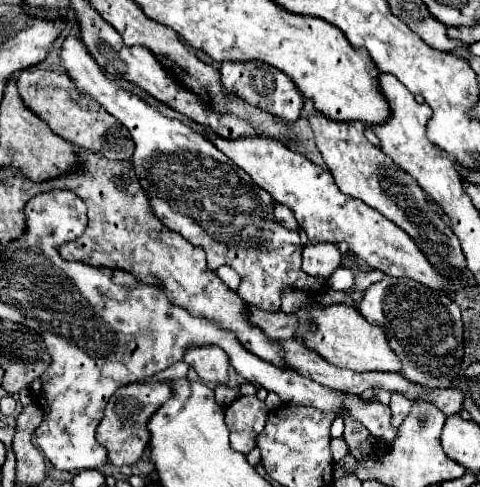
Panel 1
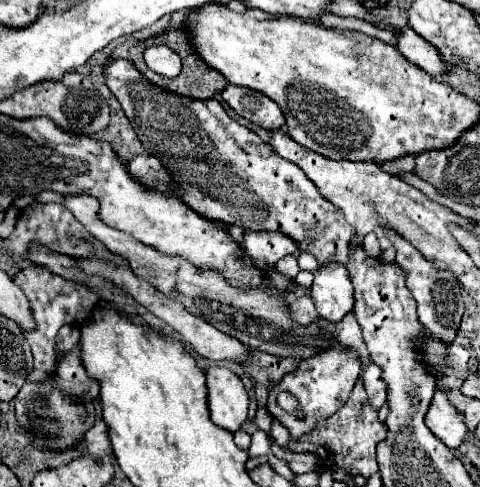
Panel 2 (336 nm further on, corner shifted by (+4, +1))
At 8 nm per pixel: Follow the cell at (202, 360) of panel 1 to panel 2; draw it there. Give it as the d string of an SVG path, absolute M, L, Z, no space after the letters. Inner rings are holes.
M214 366L206 370L206 384L212 422L230 432L240 430L248 418L248 392L240 378L228 368Z

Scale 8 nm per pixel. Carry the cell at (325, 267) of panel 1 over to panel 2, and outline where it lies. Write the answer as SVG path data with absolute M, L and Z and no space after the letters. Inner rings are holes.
M340 264L320 266L314 274L312 300L318 314L328 322L340 322L354 308L352 284L348 272Z

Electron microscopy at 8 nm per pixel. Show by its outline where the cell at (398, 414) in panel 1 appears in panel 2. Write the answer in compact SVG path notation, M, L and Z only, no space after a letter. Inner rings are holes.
M370 362L362 372L362 382L368 392L368 402L378 410L386 402L386 382L382 380L382 370Z

